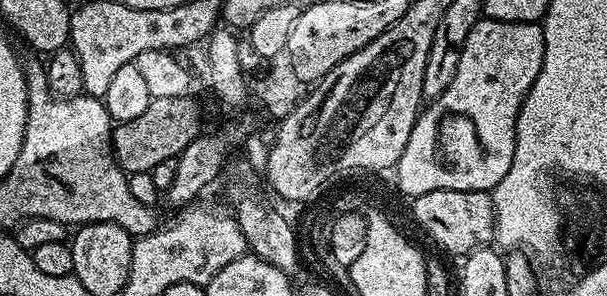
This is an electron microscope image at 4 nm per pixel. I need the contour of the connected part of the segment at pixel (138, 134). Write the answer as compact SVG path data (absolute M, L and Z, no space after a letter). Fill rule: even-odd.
M190 95L176 99L155 97L148 103L144 115L115 124L112 129L112 152L118 166L125 169L127 174L149 173L156 163L179 157L184 147L199 137L203 128L202 113L192 98Z

